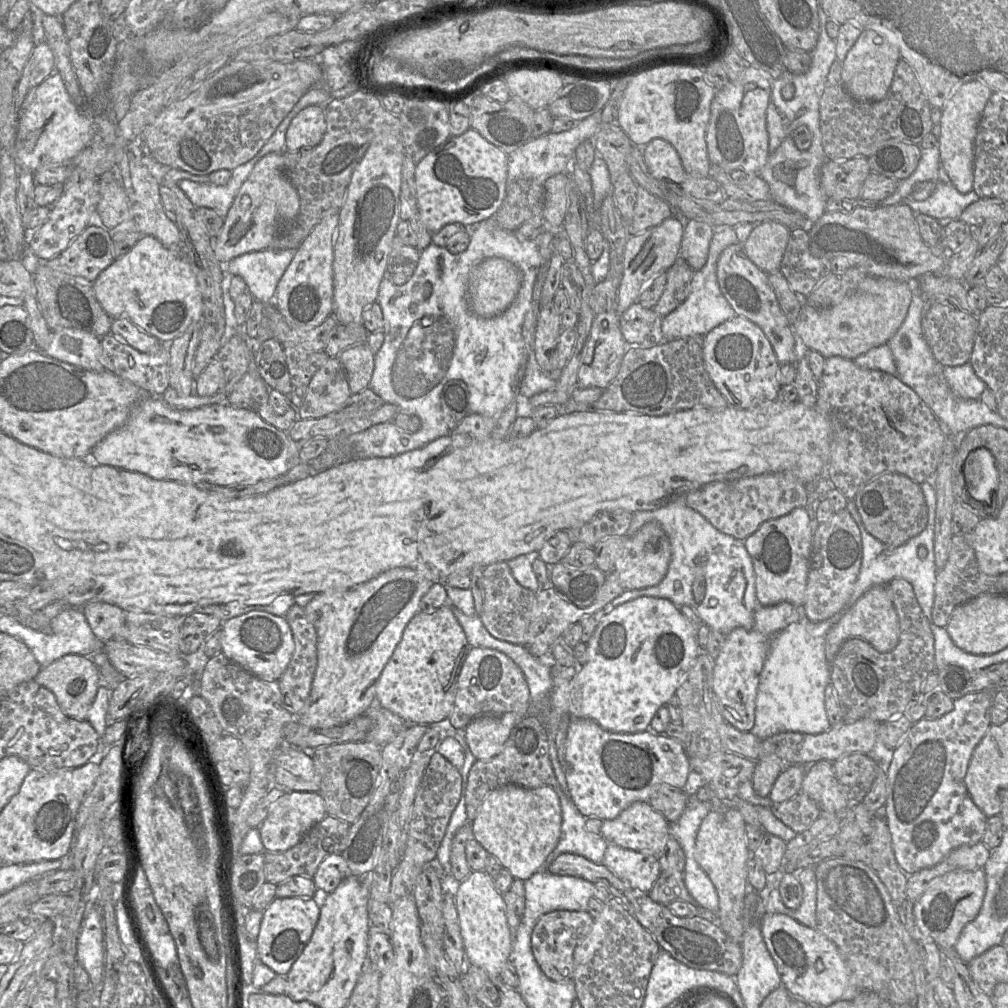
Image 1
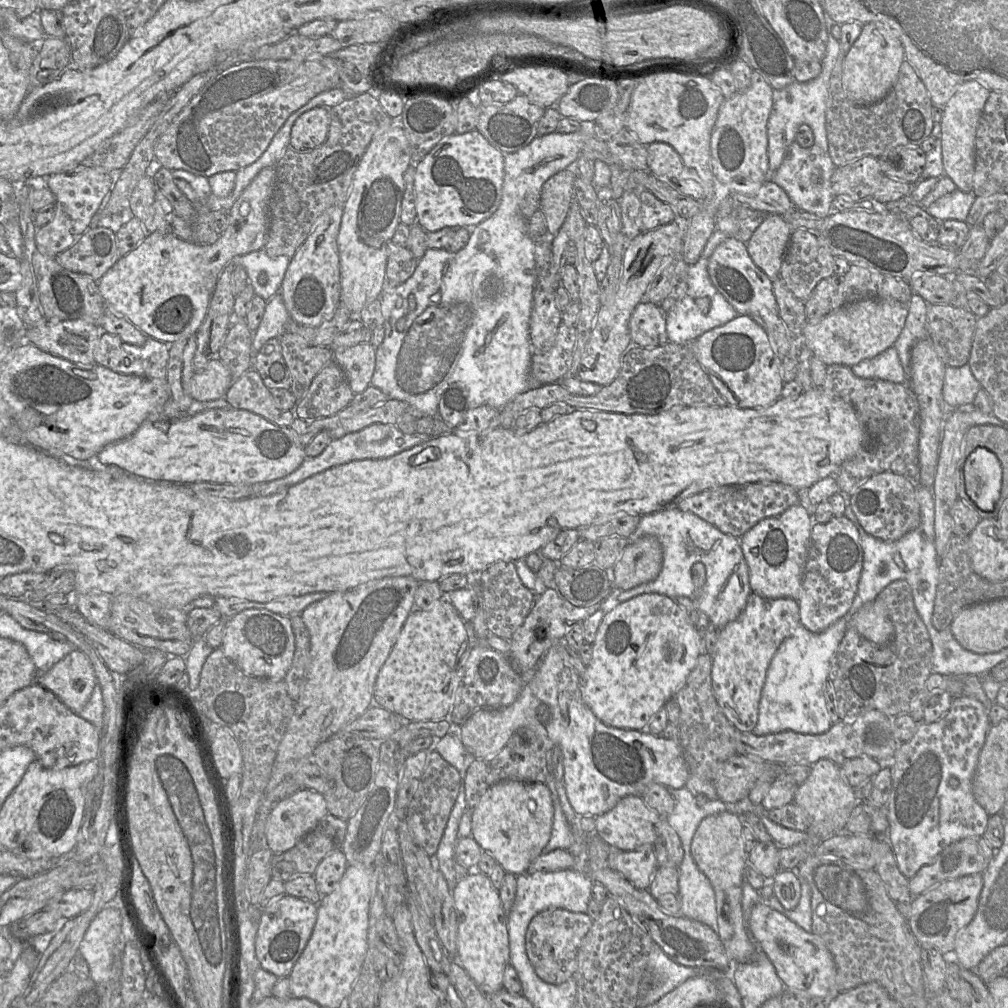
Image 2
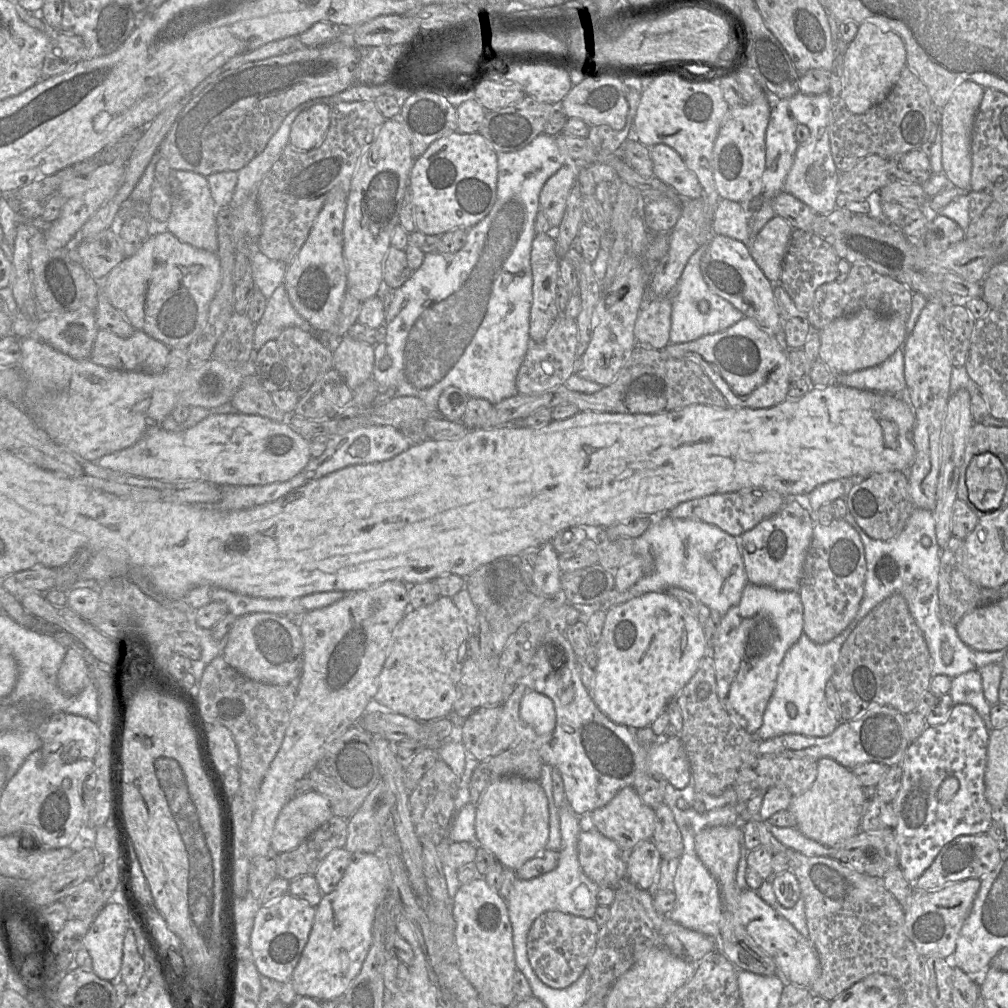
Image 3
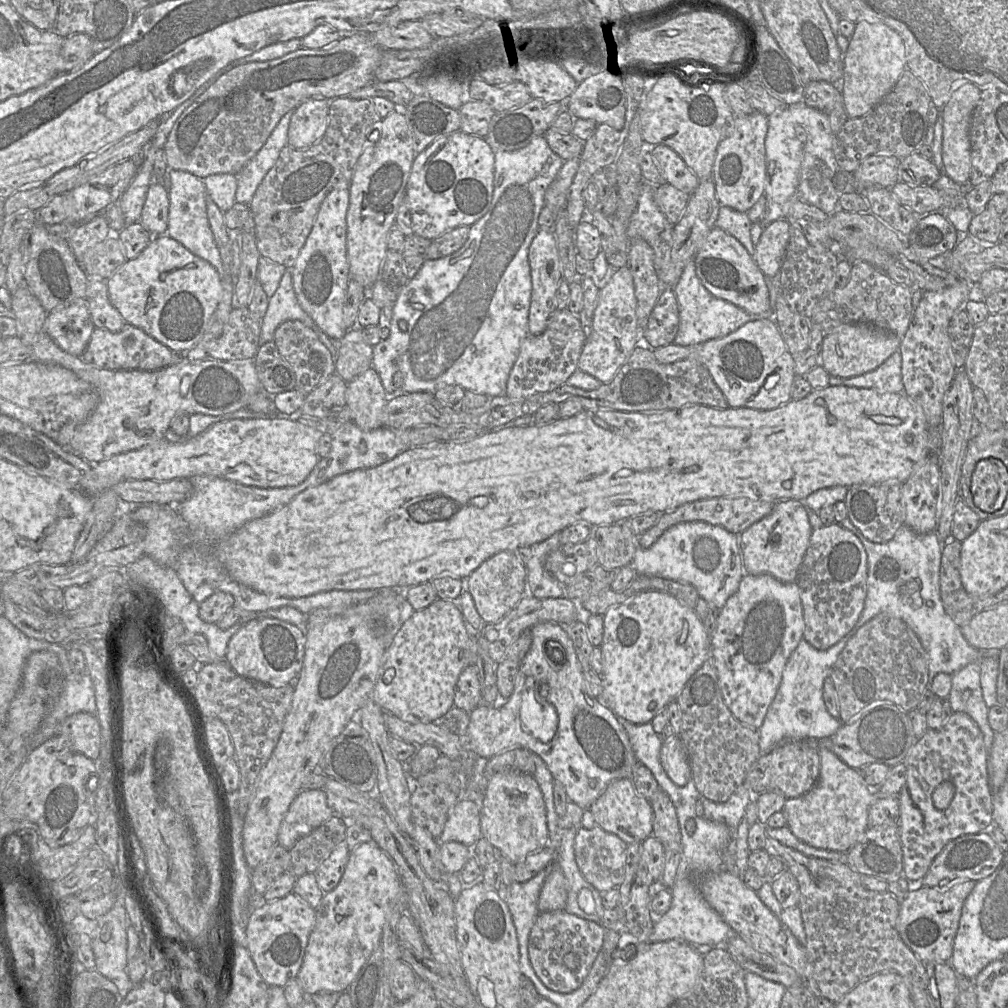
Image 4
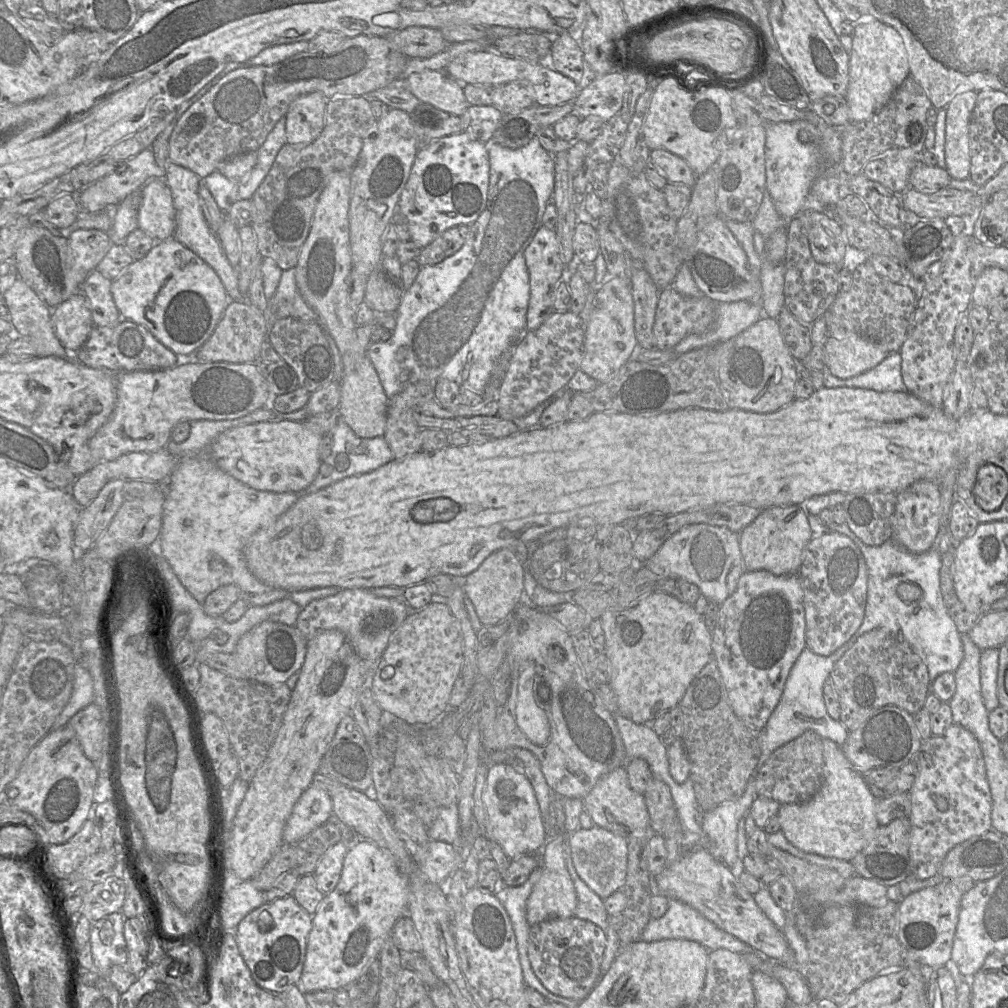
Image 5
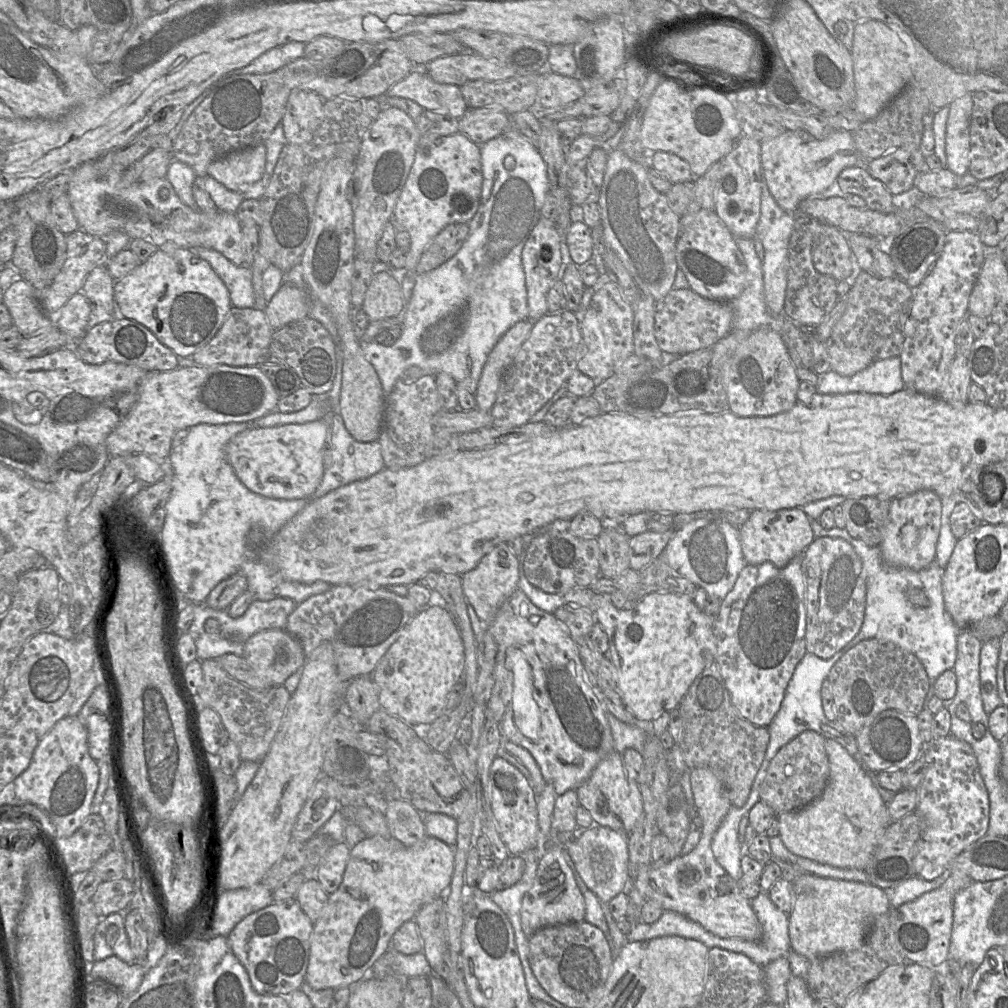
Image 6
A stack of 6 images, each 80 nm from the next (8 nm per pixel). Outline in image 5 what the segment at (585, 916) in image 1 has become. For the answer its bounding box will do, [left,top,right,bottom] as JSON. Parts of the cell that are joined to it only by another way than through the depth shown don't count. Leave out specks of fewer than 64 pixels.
[528,916,605,1002]

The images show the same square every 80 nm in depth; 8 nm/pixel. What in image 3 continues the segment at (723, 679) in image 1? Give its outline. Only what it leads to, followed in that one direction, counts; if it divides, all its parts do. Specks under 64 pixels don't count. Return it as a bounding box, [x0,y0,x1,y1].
[710,583,803,734]

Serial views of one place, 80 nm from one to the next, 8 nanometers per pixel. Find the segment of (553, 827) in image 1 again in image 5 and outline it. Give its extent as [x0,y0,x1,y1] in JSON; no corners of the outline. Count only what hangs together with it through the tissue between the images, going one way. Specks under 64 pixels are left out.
[483,763,547,859]

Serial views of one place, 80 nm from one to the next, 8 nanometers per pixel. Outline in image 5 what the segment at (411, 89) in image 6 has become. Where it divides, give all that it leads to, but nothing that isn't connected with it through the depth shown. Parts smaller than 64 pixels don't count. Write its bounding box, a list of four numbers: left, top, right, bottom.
[406,70,469,116]

